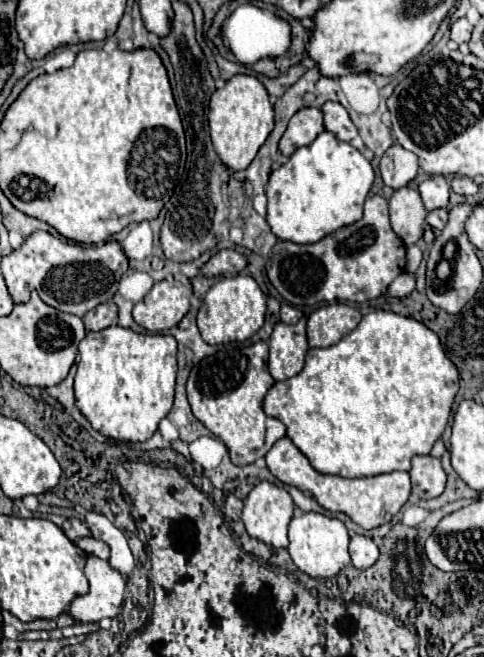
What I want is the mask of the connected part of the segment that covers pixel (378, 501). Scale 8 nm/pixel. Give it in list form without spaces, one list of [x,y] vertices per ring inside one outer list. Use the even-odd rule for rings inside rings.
[[[280,438],[268,450],[266,466],[280,482],[288,486],[296,486],[302,492],[310,492],[322,508],[330,512],[344,512],[364,530],[372,530],[390,522],[400,512],[400,508],[408,502],[408,496],[410,496],[408,472],[388,472],[388,474],[378,474],[370,478],[342,478],[342,476],[318,474],[310,466],[308,458],[288,438]]]

